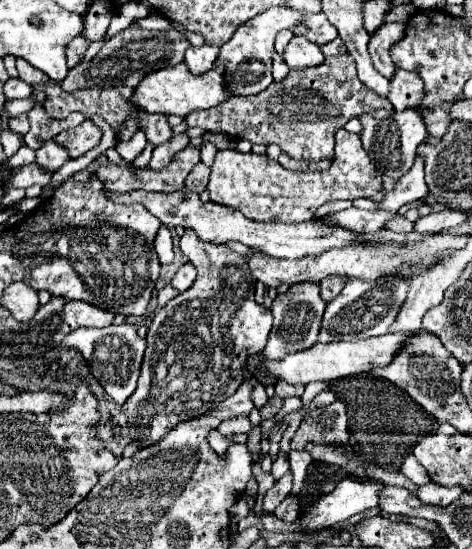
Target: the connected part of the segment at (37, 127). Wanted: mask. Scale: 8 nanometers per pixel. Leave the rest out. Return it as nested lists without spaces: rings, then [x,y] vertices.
[[[42,104],[32,106],[28,110],[28,118],[30,118],[30,130],[24,136],[24,142],[34,150],[40,148],[46,140],[54,138],[58,132],[74,128],[85,120],[84,115],[80,112],[70,113],[66,120],[54,120],[52,116],[46,116],[46,110]]]

